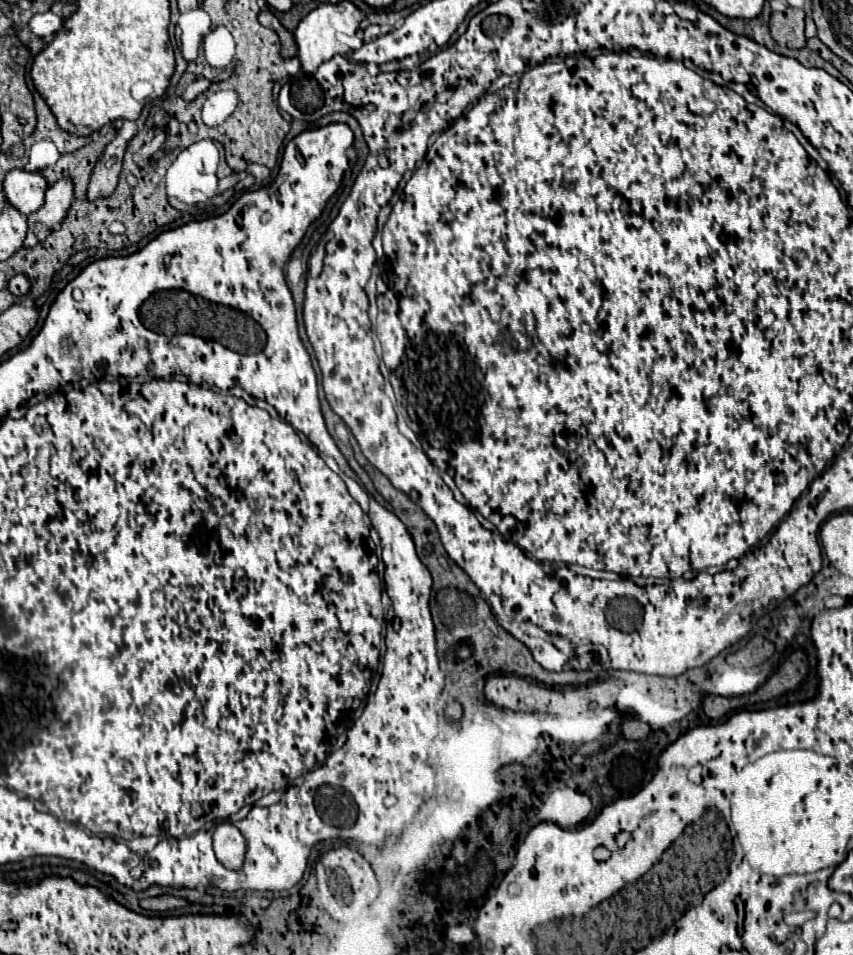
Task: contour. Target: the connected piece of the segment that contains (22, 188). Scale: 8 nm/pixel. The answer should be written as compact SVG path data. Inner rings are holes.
M11 170L5 178L5 196L7 202L19 208L21 214L29 216L37 212L45 202L45 190L49 188L47 180L41 172L27 172L27 170Z

